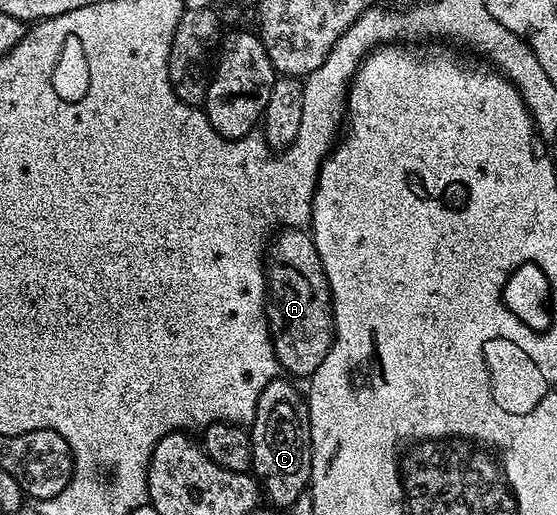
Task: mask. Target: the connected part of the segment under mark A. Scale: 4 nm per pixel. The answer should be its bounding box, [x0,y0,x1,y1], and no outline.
[266,228,334,378]

